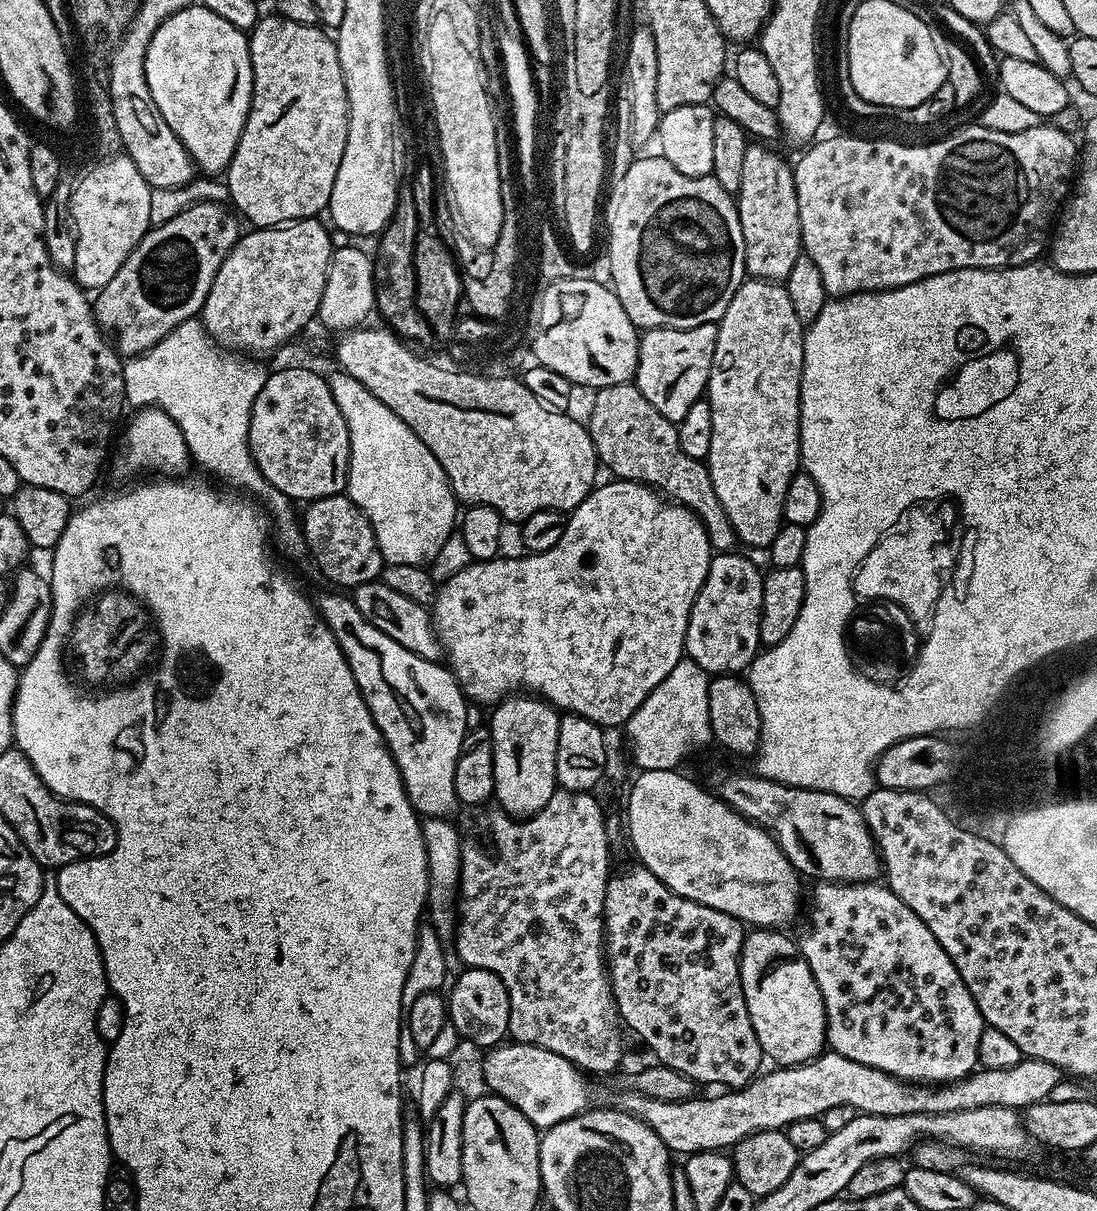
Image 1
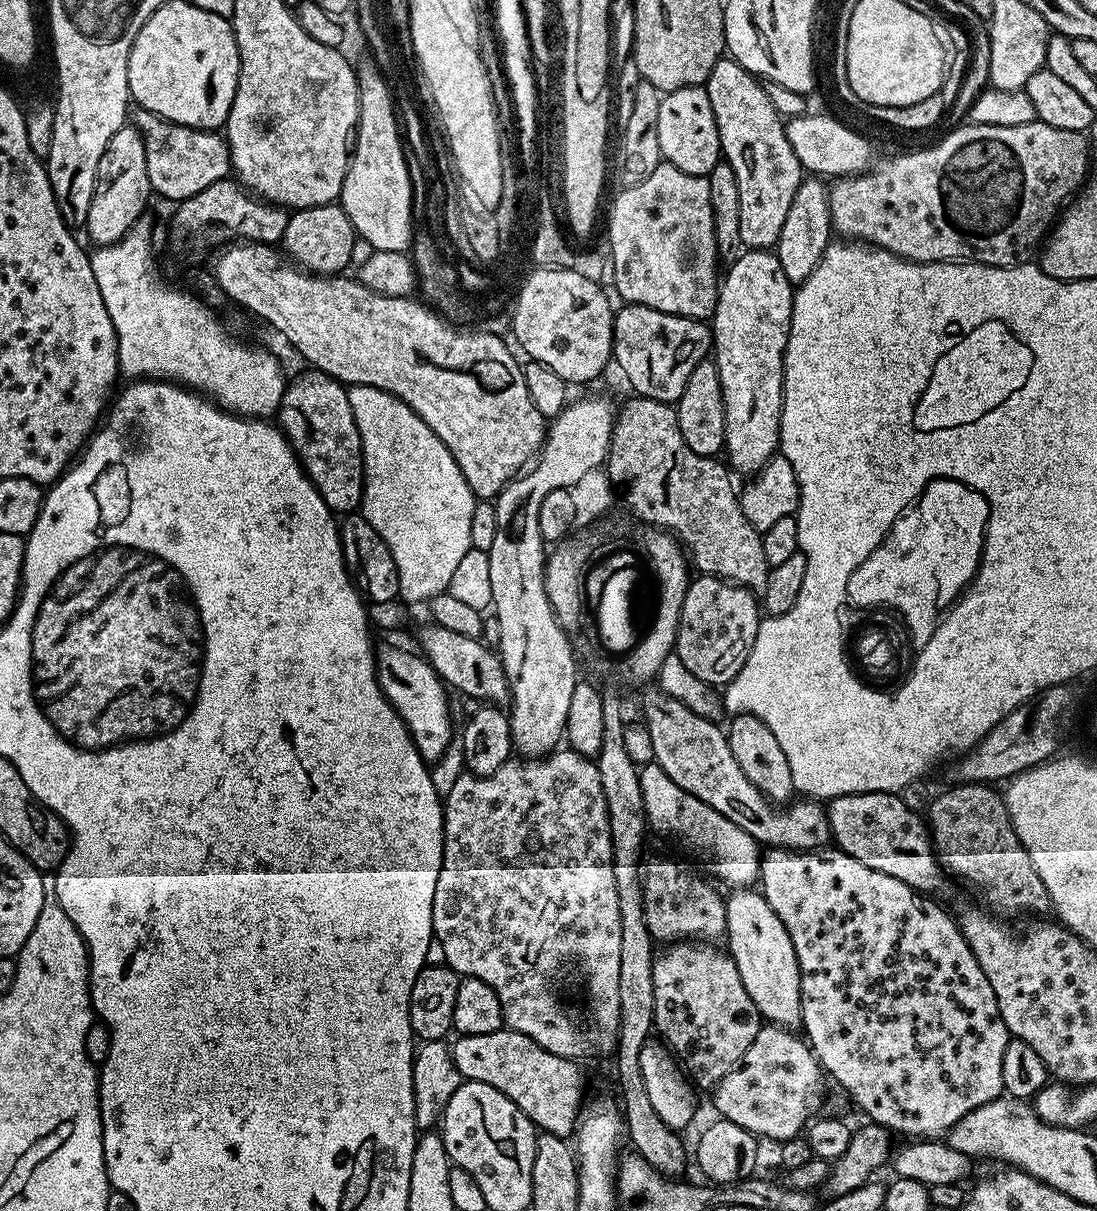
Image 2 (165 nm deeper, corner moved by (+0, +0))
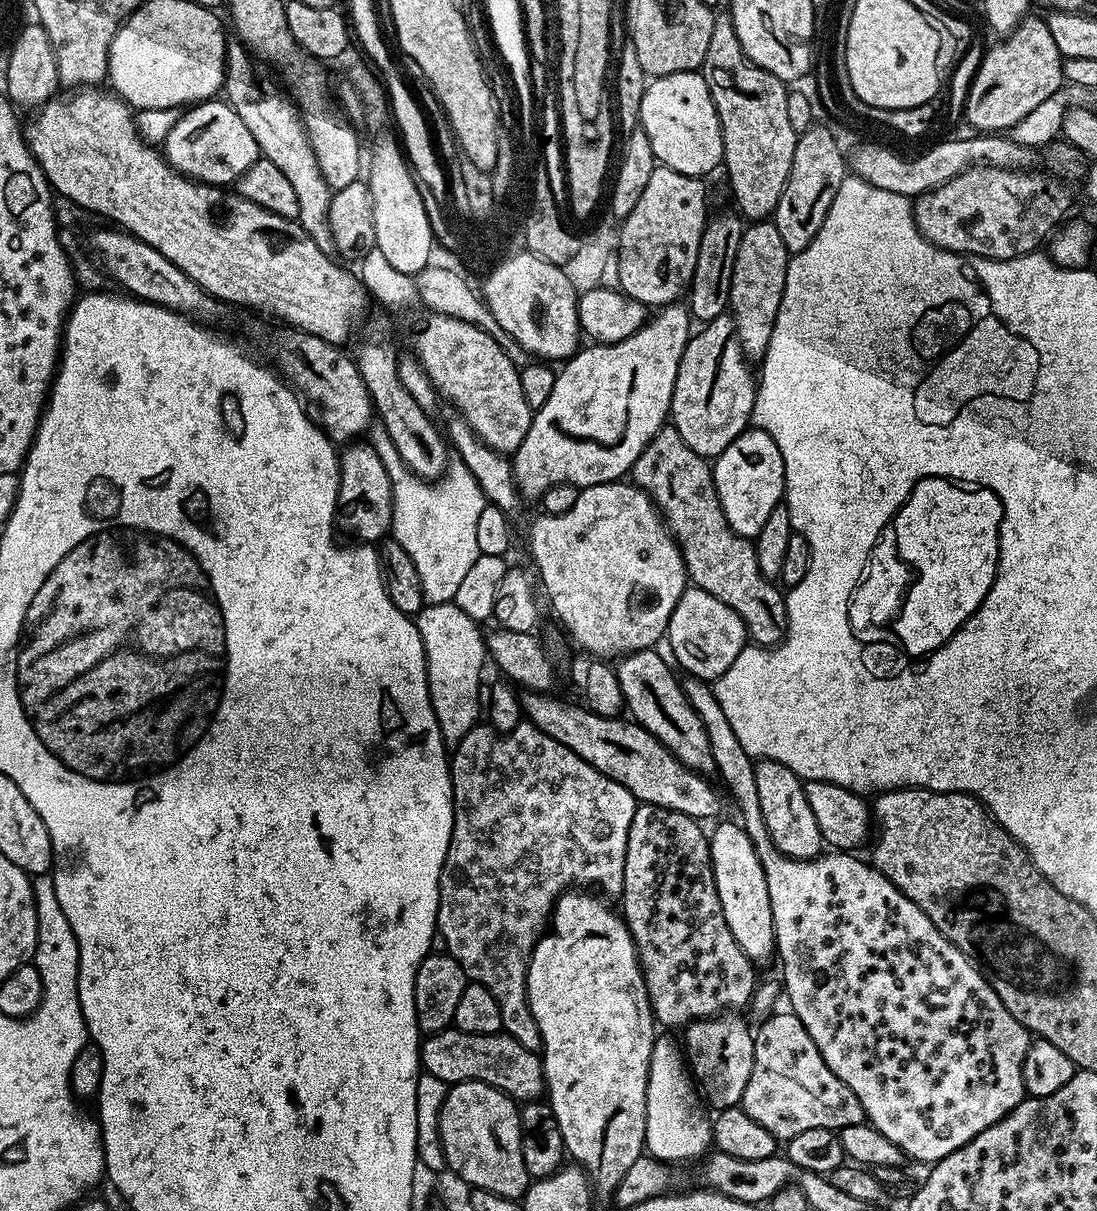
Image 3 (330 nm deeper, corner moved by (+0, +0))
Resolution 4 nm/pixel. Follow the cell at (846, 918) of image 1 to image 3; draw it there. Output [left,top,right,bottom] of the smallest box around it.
[682,678,1030,1166]

